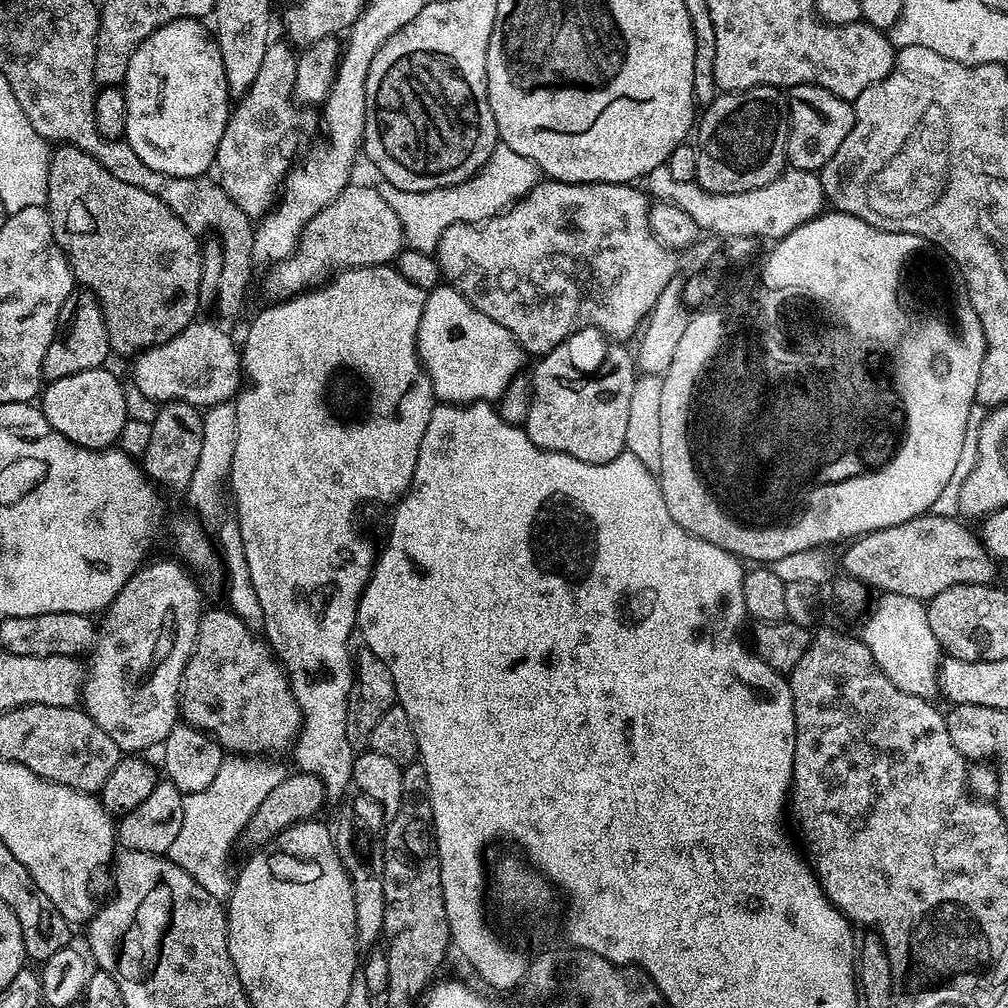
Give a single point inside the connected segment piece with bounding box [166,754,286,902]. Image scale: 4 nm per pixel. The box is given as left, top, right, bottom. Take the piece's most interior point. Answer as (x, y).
(212, 819)

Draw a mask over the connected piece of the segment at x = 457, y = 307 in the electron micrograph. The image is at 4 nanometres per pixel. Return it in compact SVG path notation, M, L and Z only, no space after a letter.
M441 283L425 295L422 318L418 322L416 352L430 378L437 401L445 404L496 402L516 376L521 375L526 353L520 343L498 326L494 318L486 318L451 284Z

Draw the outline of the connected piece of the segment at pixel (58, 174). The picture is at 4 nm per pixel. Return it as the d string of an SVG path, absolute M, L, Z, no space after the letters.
M61 144L51 149L48 158L46 207L48 221L52 223L52 237L68 259L73 281L96 295L106 322L108 346L115 355L117 352L120 356L135 357L174 338L197 319L196 308L201 307L201 241L197 233L190 231L186 222L154 198L154 194L146 194L146 190L138 190L138 186L129 186L114 178L114 174L102 170L90 154L72 144Z

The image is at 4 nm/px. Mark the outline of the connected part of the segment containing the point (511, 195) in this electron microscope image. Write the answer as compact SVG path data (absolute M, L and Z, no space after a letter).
M497 143L490 158L468 180L454 186L446 186L438 190L415 192L414 190L398 190L398 186L384 182L379 185L382 198L386 198L386 206L394 210L398 222L404 231L404 243L407 247L419 252L435 253L440 235L455 224L482 222L491 216L497 216L506 208L511 208L521 200L535 184L539 184L542 173L530 158L522 158L510 146Z

